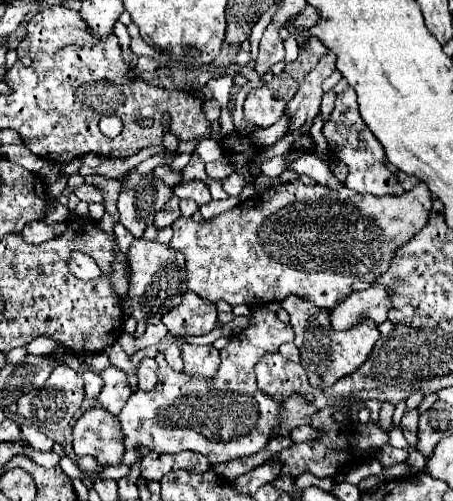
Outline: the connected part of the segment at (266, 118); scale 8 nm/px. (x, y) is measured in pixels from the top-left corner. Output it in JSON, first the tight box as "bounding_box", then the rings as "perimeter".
{"bounding_box":[243,87,287,129],"perimeter":[[[273,87],[253,89],[243,105],[245,119],[257,129],[267,129],[285,115],[287,101]]]}

